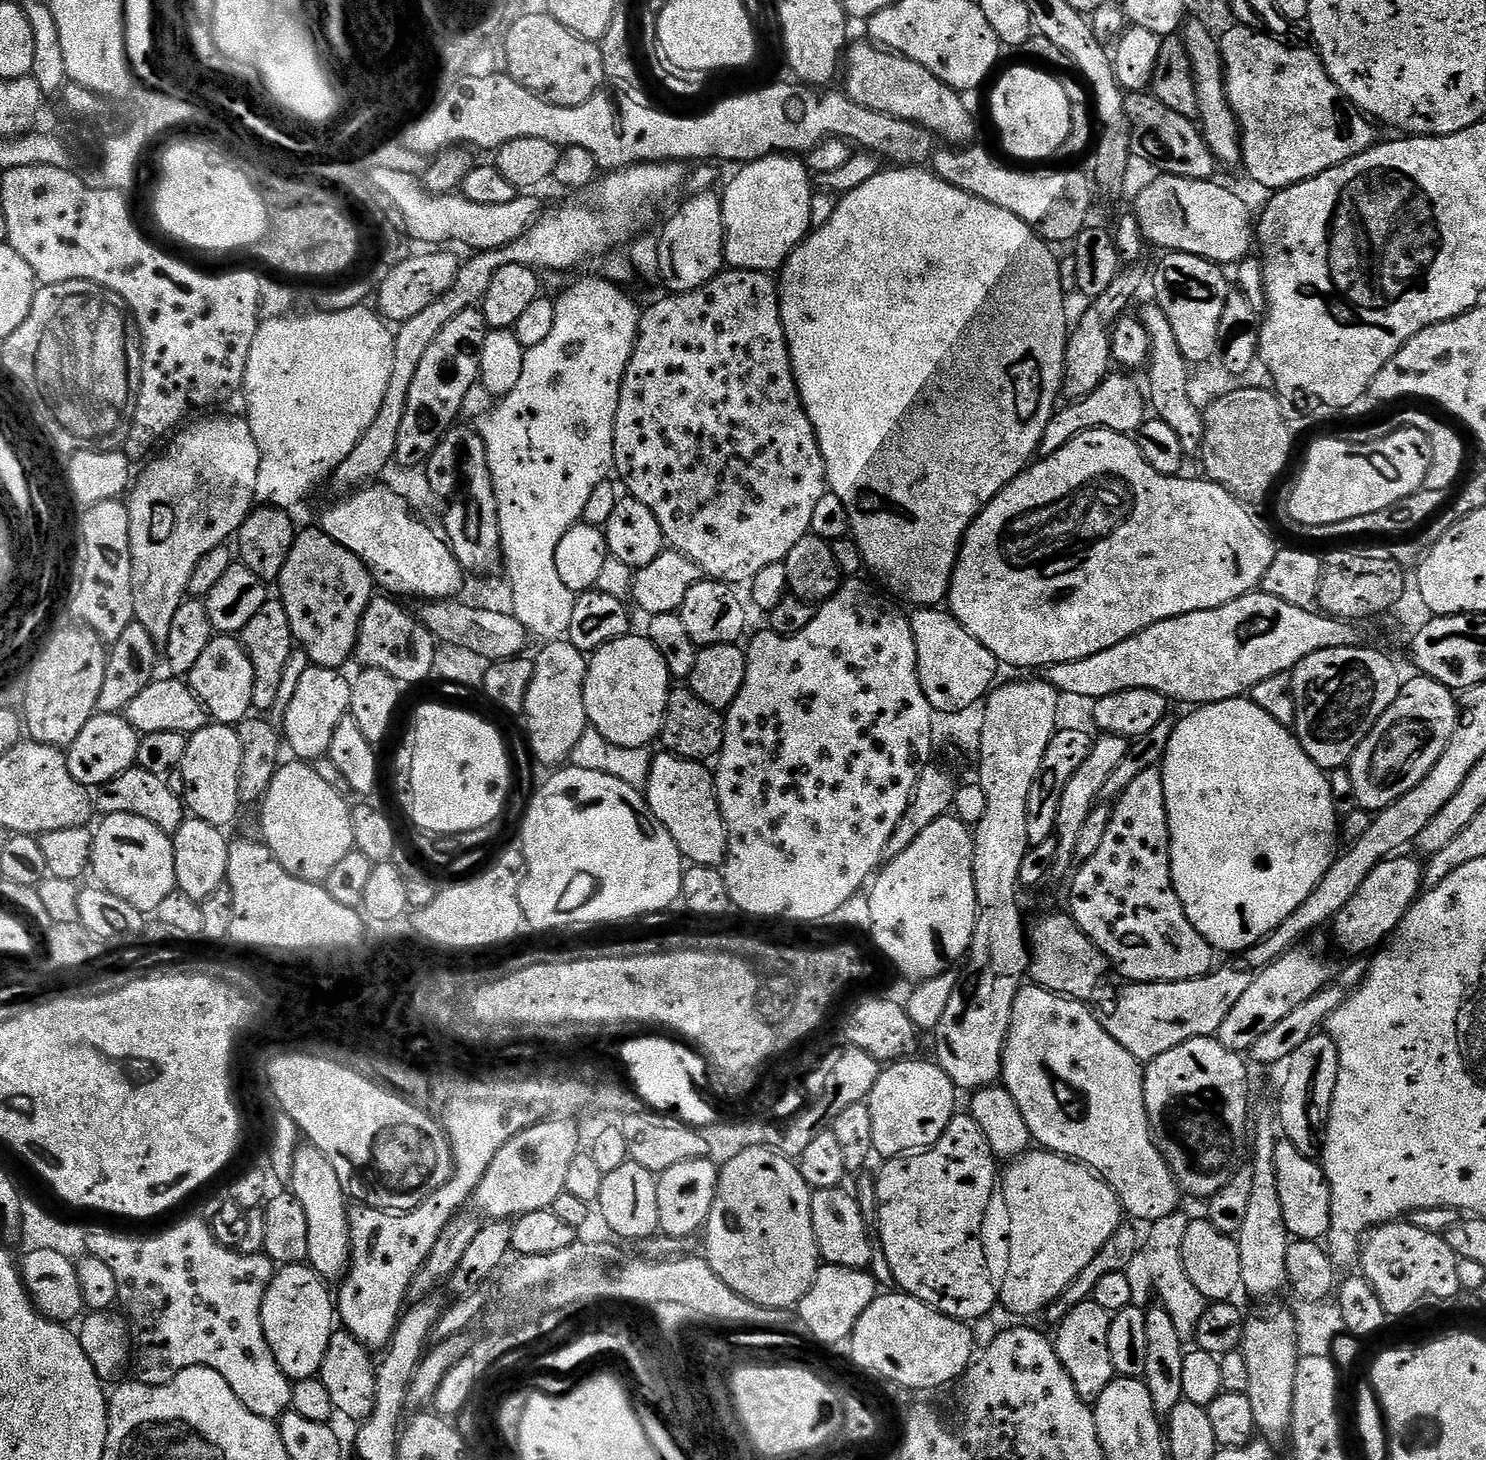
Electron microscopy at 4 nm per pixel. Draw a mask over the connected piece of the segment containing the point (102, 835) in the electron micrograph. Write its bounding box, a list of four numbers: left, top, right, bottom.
[91,814,177,914]

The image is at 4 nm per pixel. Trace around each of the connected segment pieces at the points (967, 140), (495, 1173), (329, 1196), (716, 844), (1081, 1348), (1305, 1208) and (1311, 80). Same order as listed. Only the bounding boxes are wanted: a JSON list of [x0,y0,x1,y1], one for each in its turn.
[[842,42,976,146],[474,1118,582,1221],[290,1143,352,1281],[642,751,728,868],[1054,1298,1116,1405],[1274,1139,1332,1241],[1219,27,1377,190]]

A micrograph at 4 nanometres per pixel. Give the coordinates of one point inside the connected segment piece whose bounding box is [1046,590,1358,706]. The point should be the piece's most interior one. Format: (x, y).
(1203, 658)

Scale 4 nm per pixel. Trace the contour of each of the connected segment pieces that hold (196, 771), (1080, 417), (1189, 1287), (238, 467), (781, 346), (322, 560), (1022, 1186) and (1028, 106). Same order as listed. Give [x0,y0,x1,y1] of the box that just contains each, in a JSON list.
[[178,723,242,829],[1039,375,1146,457],[1127,1215,1206,1338],[127,415,260,648],[614,268,828,586],[278,526,374,669],[998,1150,1122,1316],[988,68,1072,160]]

